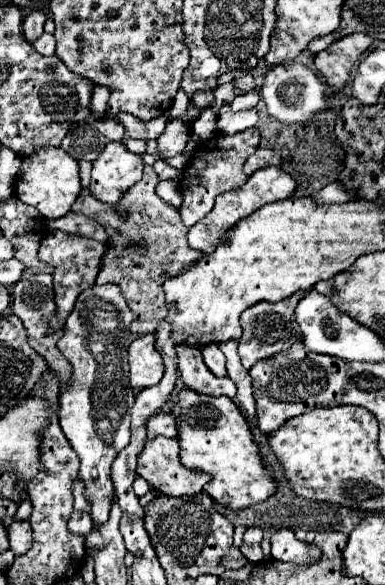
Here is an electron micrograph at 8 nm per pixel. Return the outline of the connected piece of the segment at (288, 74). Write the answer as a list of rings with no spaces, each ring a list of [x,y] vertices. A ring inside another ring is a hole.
[[[287,62],[287,64],[271,66],[267,70],[267,76],[265,76],[265,82],[261,88],[261,98],[265,100],[267,110],[273,118],[277,118],[281,122],[301,122],[301,120],[311,118],[317,110],[327,106],[325,90],[327,90],[327,86],[305,64]]]

